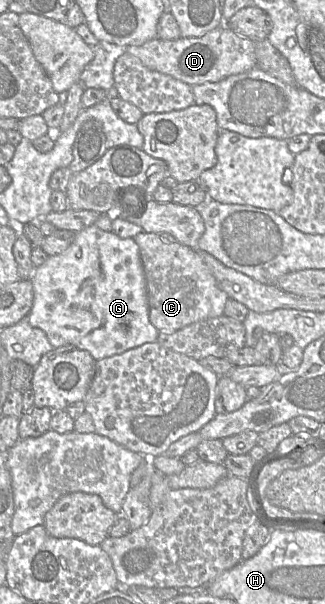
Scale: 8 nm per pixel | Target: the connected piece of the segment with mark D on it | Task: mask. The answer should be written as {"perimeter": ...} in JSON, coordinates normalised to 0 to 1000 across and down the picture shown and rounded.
{"perimeter":[[[692,40],[634,55],[618,61],[563,63],[542,66],[498,66],[486,61],[431,75],[394,76],[388,84],[422,94],[440,108],[465,116],[523,124],[588,142],[622,137],[671,136],[702,126],[760,119],[791,108],[785,70],[729,58]]]}

